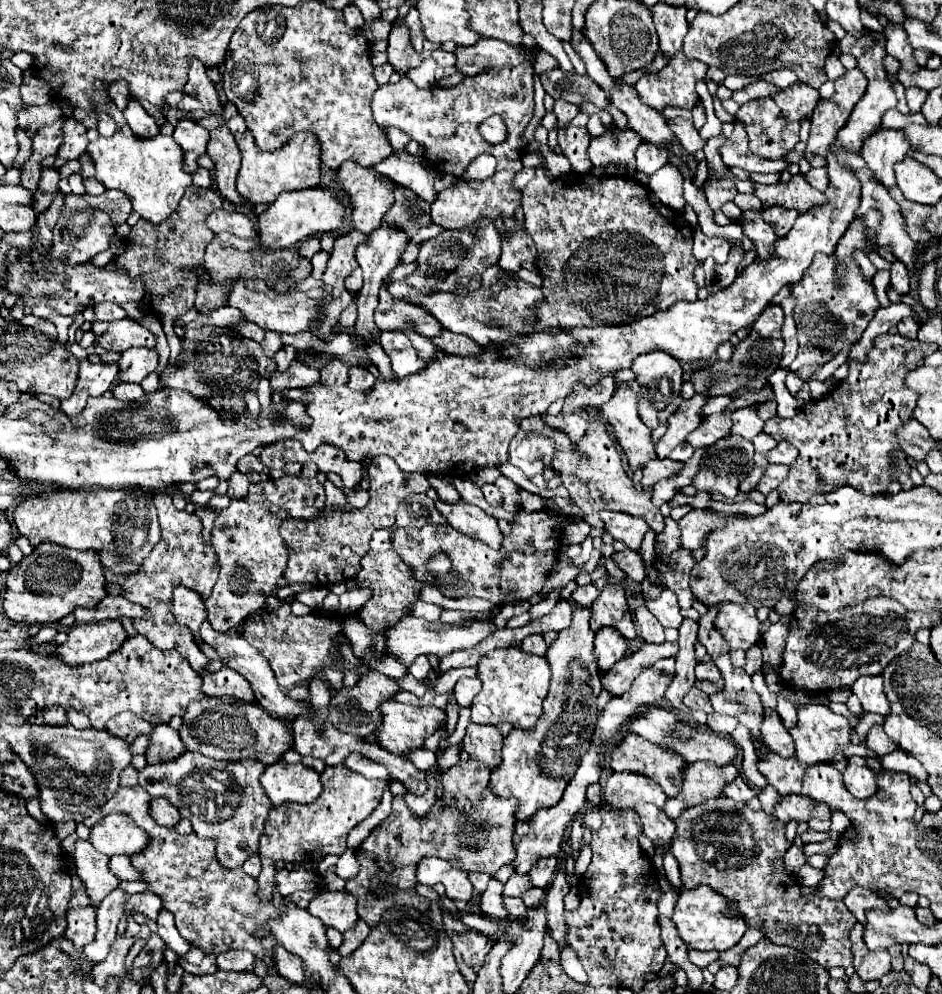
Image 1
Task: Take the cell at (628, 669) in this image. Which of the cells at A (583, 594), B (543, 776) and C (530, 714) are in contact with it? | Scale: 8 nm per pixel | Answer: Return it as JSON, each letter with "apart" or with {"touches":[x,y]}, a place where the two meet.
{"A":"apart","B":{"touches":[601,682]},"C":"apart"}

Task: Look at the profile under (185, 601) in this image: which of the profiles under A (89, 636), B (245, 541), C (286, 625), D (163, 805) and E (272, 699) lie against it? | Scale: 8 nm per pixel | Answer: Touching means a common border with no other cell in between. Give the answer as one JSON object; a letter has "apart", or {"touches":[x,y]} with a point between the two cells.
{"A":"apart","B":{"touches":[204,608]},"C":"apart","D":"apart","E":{"touches":[199,628]}}

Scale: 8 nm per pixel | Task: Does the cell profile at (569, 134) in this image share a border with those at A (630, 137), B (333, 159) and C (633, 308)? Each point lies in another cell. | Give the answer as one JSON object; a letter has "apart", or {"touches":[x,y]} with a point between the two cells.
{"A":{"touches":[589,157]},"B":"apart","C":{"touches":[581,173]}}

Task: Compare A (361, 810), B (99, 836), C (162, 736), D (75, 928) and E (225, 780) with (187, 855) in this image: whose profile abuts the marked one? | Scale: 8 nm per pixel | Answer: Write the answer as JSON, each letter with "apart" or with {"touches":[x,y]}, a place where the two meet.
{"A":{"touches":[258,895]},"B":{"touches":[141,829]},"C":"apart","D":"apart","E":{"touches":[216,851]}}

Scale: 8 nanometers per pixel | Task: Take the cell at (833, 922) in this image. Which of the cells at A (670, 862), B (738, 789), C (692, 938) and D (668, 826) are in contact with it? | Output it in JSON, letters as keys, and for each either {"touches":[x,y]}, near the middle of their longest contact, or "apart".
{"A":{"touches":[679,868]},"B":{"touches":[733,800]},"C":{"touches":[723,895]},"D":{"touches":[675,833]}}

